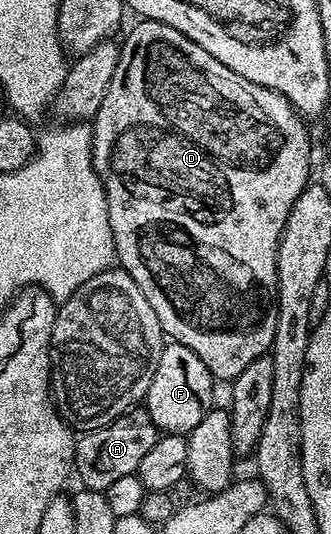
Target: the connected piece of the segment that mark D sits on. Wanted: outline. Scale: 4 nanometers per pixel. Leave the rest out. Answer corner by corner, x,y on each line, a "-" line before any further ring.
150,20
136,23
128,32
127,39
122,39
117,72
113,72
109,92
105,92
105,100
101,100
101,108
95,113
91,126
91,159
105,188
115,257
118,265
129,276
133,276
137,288
145,292
145,300
149,300
153,312
157,312
157,320
161,320
164,335
170,341
179,342
197,352
205,368
209,368
212,378
232,380
248,368
253,360
270,351
273,336
277,332
277,252
289,212
297,196
301,196
303,189
312,181
311,138
303,123
306,121
285,95
261,84
253,84
253,80
245,80
245,76
237,76
237,72
225,68
221,60
209,56
201,44
189,40
189,36
177,32
177,28
169,28
169,24

